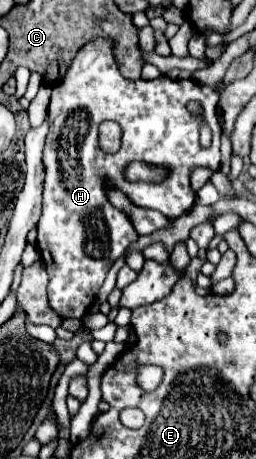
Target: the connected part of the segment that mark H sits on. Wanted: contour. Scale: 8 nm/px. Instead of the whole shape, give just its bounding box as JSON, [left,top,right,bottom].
[38,37,221,319]

